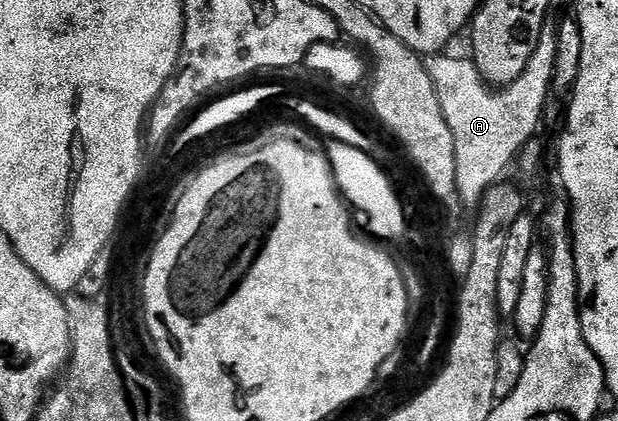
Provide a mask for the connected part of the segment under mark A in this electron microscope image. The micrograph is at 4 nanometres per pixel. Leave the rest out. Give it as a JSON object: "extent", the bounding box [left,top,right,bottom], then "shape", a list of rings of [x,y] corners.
{"extent":[425,18,558,210],"shape":[[[546,18],[543,31],[540,32],[539,46],[531,55],[527,68],[513,84],[502,87],[489,86],[479,75],[477,65],[472,58],[451,57],[448,53],[430,54],[425,60],[428,74],[436,87],[444,119],[455,137],[456,187],[461,205],[476,210],[485,196],[486,190],[496,184],[511,161],[524,150],[525,145],[536,138],[536,131],[543,123],[545,107],[549,103],[555,67],[555,56],[558,50],[558,20]]]}

